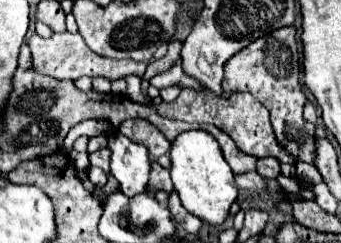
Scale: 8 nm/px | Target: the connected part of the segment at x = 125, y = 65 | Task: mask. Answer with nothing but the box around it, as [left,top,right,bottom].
[27,33,147,81]

